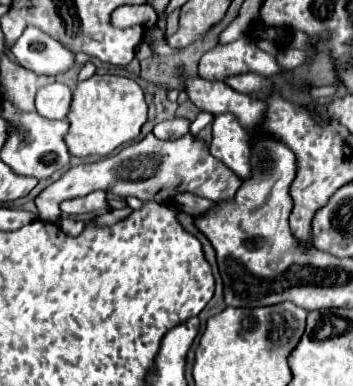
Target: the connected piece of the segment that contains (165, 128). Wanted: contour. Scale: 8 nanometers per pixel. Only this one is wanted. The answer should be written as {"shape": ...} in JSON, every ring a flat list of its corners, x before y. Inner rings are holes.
{"shape":[[174,118,174,120,160,122,154,128,154,136,156,138,162,138,162,140,176,140,176,138,182,138,182,134,186,134,188,128,190,128,190,122,188,120]]}

